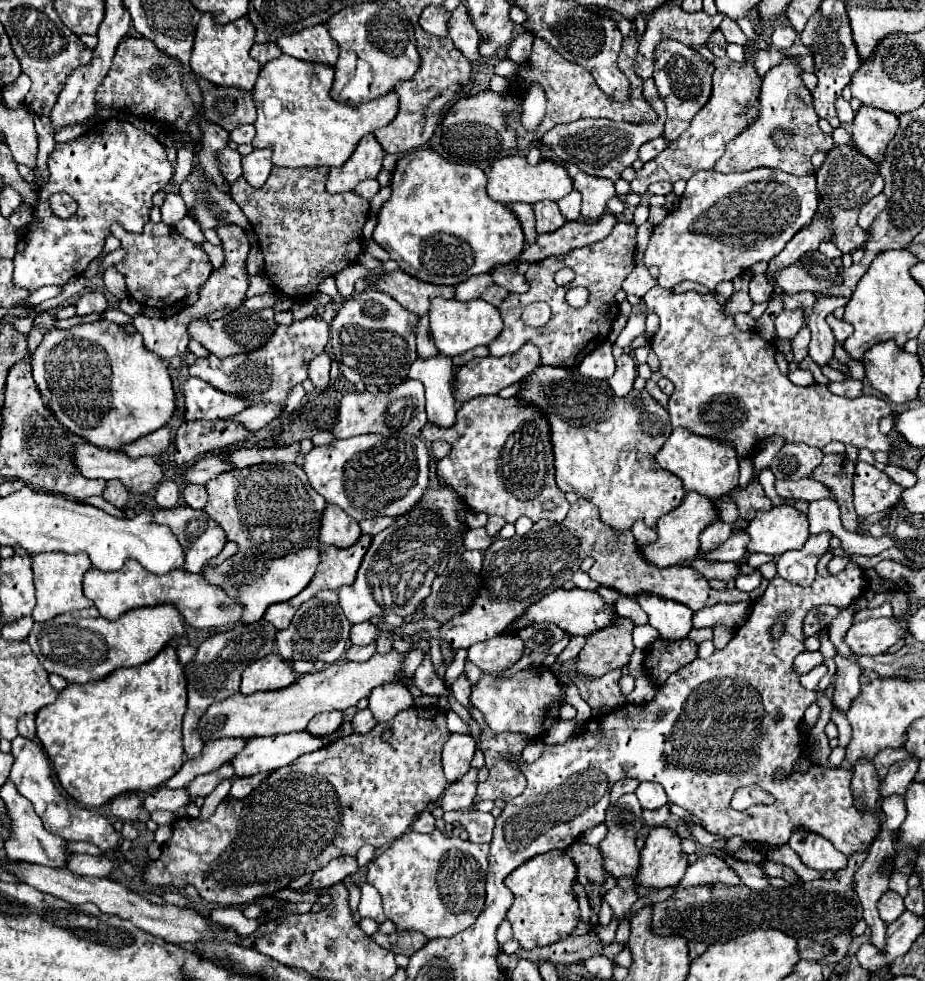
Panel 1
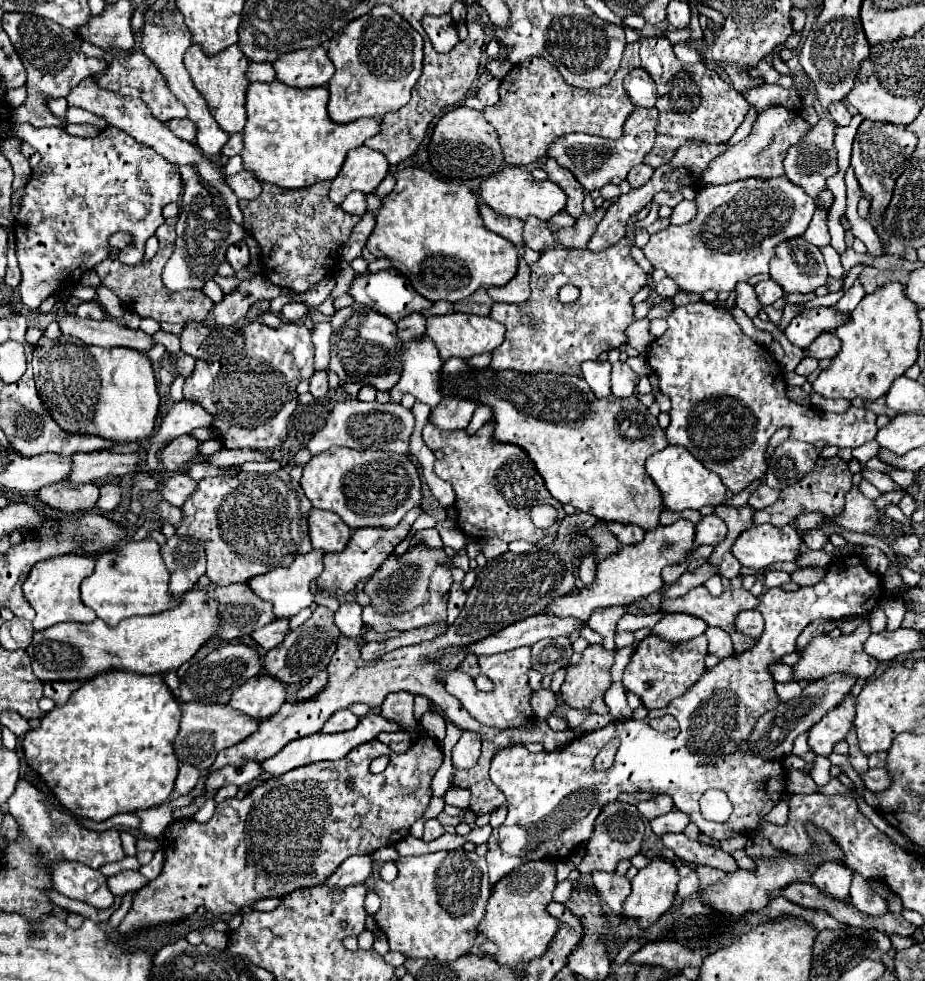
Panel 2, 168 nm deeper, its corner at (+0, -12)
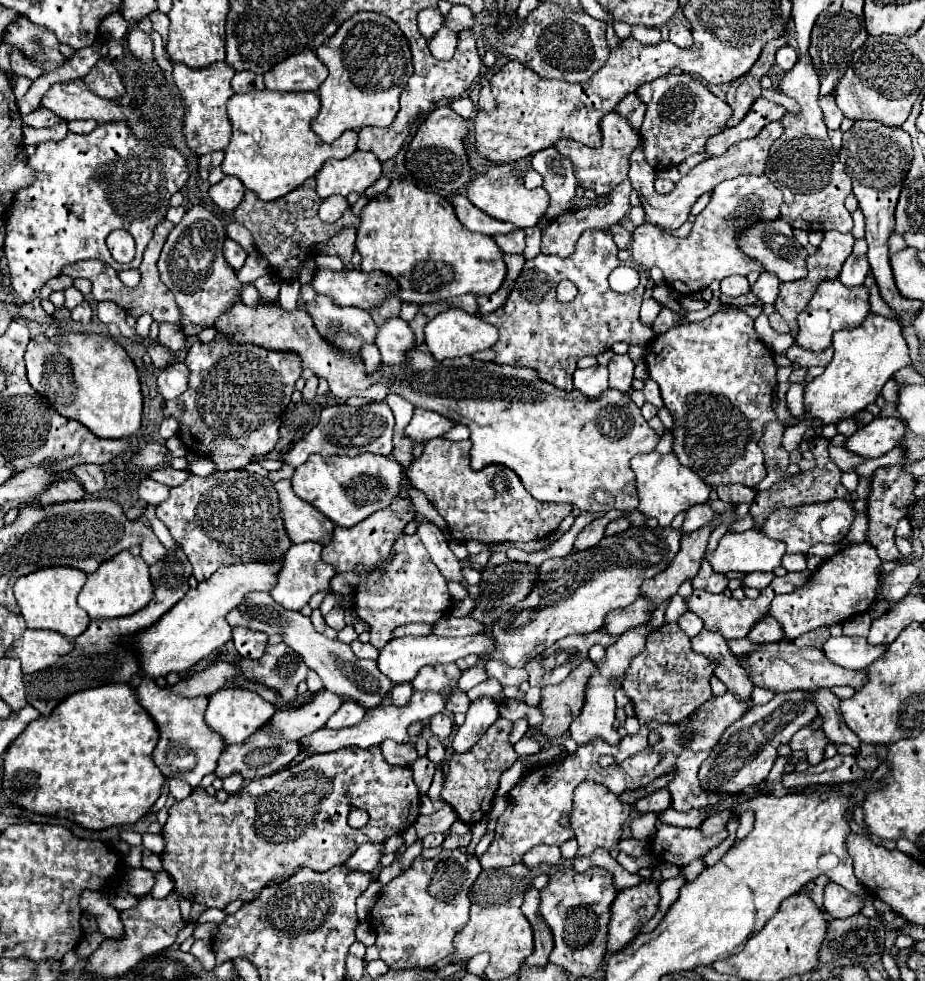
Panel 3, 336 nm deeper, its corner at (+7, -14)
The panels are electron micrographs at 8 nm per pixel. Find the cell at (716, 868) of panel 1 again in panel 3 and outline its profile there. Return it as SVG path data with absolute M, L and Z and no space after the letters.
M729 834L727 838L720 843L716 848L713 848L705 857L705 865L706 868L708 866L713 866L716 864L721 857L729 850L729 848L732 846L734 840L736 838L736 834Z

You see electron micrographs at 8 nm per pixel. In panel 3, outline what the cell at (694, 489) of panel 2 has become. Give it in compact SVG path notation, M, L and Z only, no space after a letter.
M658 452L638 454L630 460L630 466L636 474L636 488L638 488L638 498L640 498L638 510L650 518L656 518L660 526L670 526L672 518L678 512L688 510L690 506L708 502L710 486L698 474L682 466L676 454L672 452L670 454L658 454Z

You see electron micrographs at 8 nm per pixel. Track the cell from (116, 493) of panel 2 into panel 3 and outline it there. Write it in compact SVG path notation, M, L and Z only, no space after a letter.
M82 464L82 466L76 466L72 468L72 474L76 474L76 478L82 482L82 486L86 488L86 492L90 496L98 496L104 486L106 486L106 480L104 480L104 472L100 466L96 464Z

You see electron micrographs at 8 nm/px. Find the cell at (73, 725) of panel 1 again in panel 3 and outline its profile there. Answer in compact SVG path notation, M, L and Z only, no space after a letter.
M128 682L104 684L72 694L50 716L40 716L8 746L4 756L2 792L30 812L68 818L88 830L104 830L118 824L134 824L150 812L166 782L152 760L160 732L152 716L140 706L136 690Z

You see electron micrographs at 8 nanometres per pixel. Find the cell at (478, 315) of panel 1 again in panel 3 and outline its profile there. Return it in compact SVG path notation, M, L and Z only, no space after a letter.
M458 308L438 314L434 320L430 320L424 326L424 342L428 346L428 352L440 362L446 358L472 356L474 352L492 348L496 344L496 340L498 340L496 326L484 322L480 316L468 316L464 310L458 310Z

